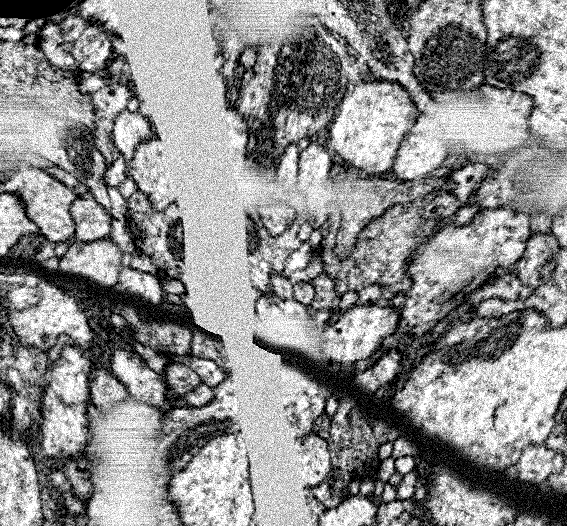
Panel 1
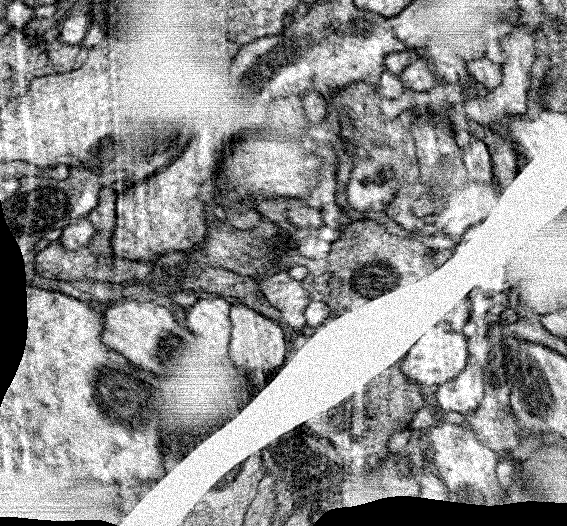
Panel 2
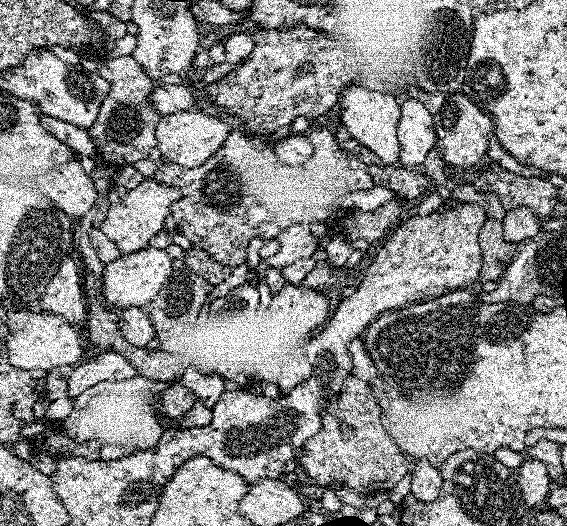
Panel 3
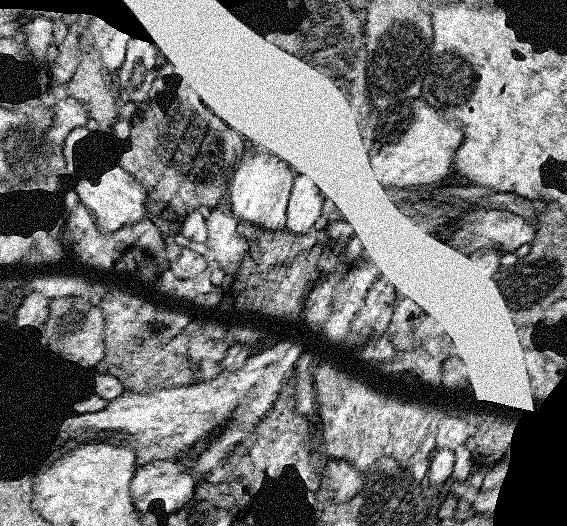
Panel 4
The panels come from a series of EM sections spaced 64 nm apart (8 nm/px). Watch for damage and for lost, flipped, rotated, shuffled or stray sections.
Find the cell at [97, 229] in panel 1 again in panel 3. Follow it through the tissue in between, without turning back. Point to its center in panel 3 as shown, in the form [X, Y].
[71, 189]

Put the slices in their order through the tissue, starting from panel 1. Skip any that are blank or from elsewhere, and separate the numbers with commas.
1, 4, 2, 3

